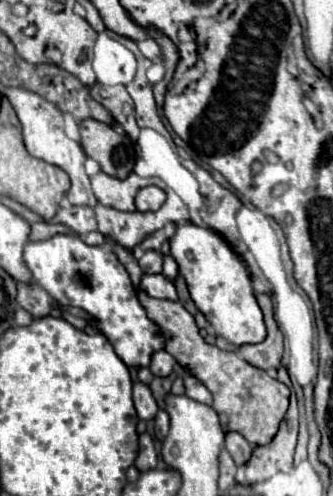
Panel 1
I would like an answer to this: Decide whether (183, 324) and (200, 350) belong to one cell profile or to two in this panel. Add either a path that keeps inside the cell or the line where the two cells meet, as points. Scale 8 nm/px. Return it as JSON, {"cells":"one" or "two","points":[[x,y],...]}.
{"cells":"one","points":[[197,343]]}

